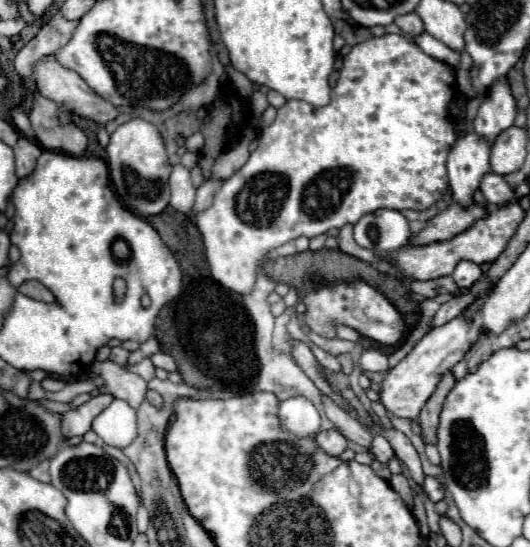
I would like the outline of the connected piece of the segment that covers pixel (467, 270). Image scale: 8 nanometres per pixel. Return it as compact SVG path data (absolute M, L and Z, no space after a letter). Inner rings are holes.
M463 260L463 262L457 264L457 268L455 268L455 272L451 276L453 276L453 280L455 280L455 284L459 288L471 288L483 276L483 272L475 262Z

